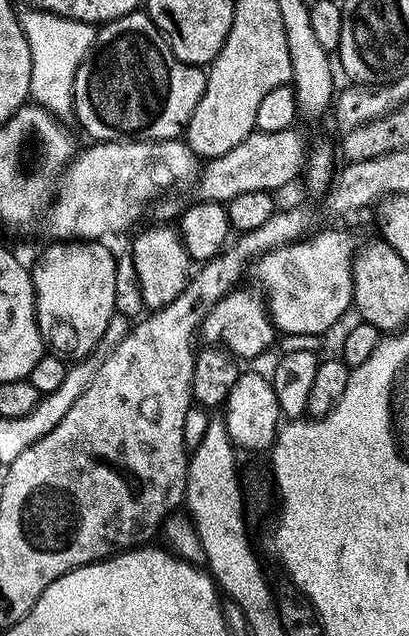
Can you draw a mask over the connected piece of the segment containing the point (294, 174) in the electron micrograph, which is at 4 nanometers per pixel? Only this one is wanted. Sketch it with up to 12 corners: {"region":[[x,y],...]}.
{"region":[[295,126],[252,130],[203,164],[197,200],[279,192],[301,178],[306,146]]}

